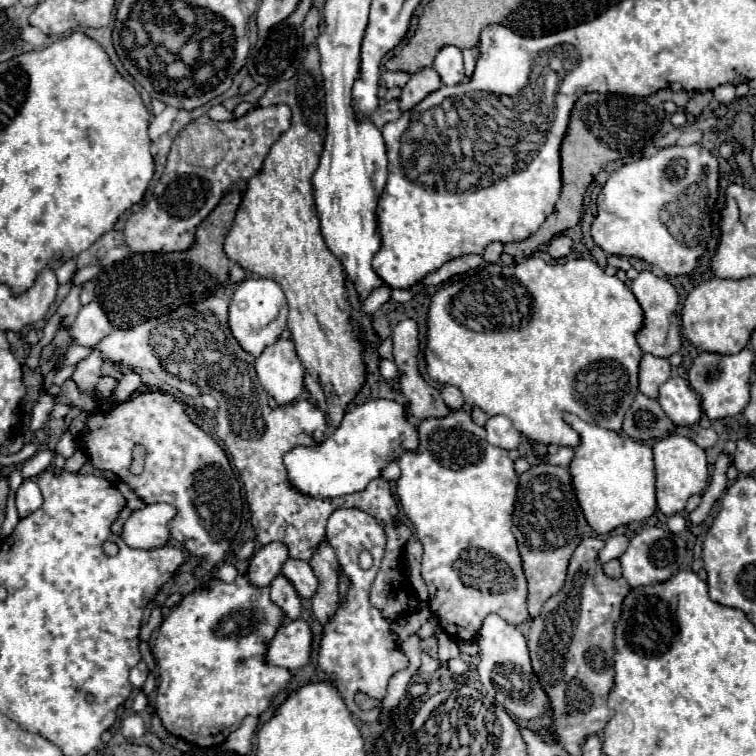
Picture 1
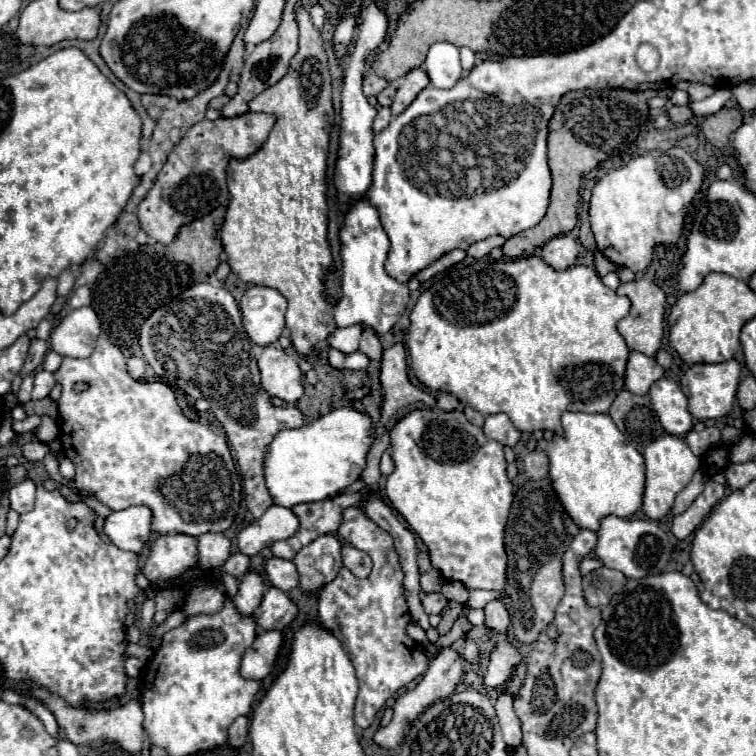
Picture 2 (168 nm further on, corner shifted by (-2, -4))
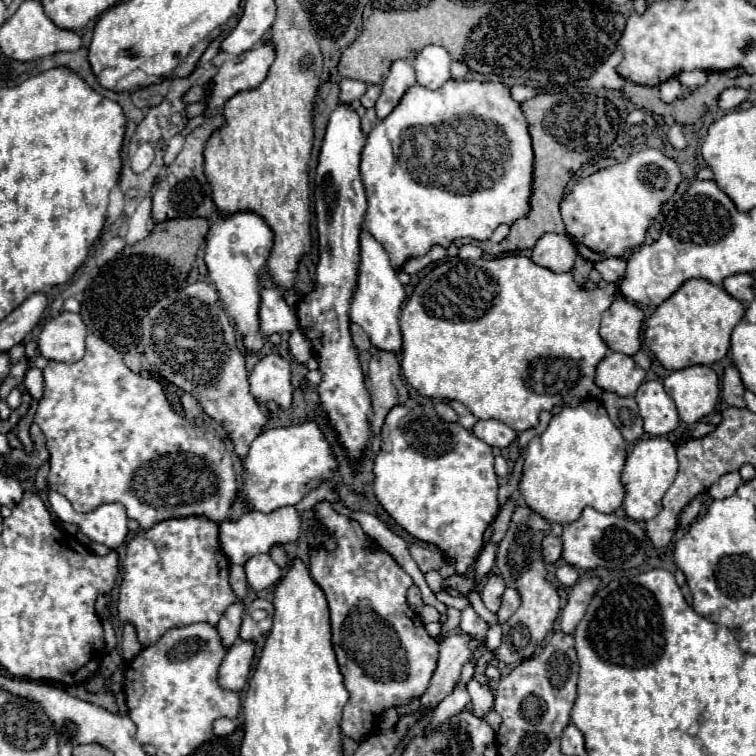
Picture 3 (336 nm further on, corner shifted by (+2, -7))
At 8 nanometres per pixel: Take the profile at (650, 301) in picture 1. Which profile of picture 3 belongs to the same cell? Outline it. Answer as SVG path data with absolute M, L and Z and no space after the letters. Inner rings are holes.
M617 297L603 315L599 335L611 351L633 355L641 347L641 325L643 311L635 303Z

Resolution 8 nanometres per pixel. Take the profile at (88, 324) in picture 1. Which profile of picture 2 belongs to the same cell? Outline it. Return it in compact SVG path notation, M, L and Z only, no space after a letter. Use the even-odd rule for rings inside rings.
M83 306L67 314L51 334L51 348L61 356L87 358L95 350L101 322L93 308Z

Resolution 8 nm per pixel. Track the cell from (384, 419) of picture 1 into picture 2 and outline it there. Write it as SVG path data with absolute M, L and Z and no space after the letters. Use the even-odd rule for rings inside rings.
M339 408L305 424L299 430L283 430L267 448L265 480L275 504L293 508L295 504L327 500L357 482L367 466L367 454L375 442L375 428L369 414Z

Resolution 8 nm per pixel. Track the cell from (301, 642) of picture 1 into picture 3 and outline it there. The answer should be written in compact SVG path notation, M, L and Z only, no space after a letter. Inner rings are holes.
M237 641L223 657L223 663L217 675L219 685L223 689L239 693L247 683L253 655L255 655L255 645L251 641Z

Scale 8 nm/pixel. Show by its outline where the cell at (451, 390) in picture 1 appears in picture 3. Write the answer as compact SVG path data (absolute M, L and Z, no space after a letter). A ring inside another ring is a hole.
M445 401L437 403L437 405L435 405L435 411L437 411L437 415L439 415L441 419L445 419L445 421L451 421L451 423L457 423L457 421L459 421L457 413L455 413L455 411L451 409L451 405L445 403Z

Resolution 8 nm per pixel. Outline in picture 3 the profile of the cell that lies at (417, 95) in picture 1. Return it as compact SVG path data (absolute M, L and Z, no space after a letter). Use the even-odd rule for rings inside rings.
M407 59L393 61L381 83L381 95L375 103L377 117L379 119L387 117L395 109L395 103L399 103L399 99L403 97L403 91L407 91L407 87L411 87L415 83L417 81L415 81L415 71L413 71L411 61L407 61Z

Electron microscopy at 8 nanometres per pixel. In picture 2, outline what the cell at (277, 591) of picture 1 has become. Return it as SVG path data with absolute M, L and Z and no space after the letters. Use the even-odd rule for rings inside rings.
M271 586L261 602L261 614L257 618L259 626L263 630L283 630L287 628L293 620L297 620L299 608L297 604L279 588Z

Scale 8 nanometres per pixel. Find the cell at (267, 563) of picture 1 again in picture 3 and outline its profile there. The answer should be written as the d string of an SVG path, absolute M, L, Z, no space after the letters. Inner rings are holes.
M233 603L233 605L225 611L225 615L221 617L221 621L215 625L215 629L217 629L217 633L219 633L219 639L221 639L221 645L223 645L225 649L229 649L229 647L237 641L241 615L243 615L243 603Z

